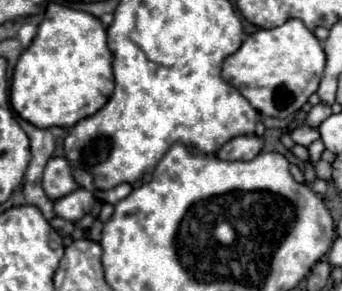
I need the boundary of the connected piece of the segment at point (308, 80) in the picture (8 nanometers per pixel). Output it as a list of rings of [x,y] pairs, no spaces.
[[[288,19],[274,29],[258,29],[242,47],[224,59],[222,79],[234,85],[250,105],[268,117],[286,119],[302,109],[312,93],[316,93],[326,67],[326,55],[320,41],[300,19]]]

